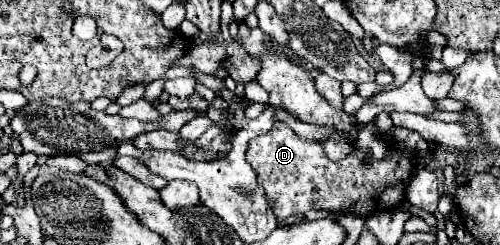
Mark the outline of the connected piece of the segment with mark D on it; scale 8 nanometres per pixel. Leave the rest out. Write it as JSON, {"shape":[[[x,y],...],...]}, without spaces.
{"shape":[[[274,118],[274,128],[270,132],[250,140],[246,160],[256,170],[258,182],[266,190],[268,198],[274,200],[274,212],[276,212],[278,222],[284,222],[288,216],[298,214],[298,212],[306,214],[308,210],[328,210],[328,212],[336,212],[336,214],[354,214],[360,218],[368,218],[368,216],[376,216],[380,212],[388,212],[388,210],[394,210],[396,206],[400,206],[400,202],[404,200],[406,184],[410,182],[410,178],[416,172],[416,160],[412,154],[404,154],[400,150],[388,148],[386,160],[378,162],[378,160],[370,158],[368,164],[364,164],[366,152],[370,152],[370,150],[368,148],[352,148],[352,152],[344,160],[332,162],[330,158],[326,158],[326,152],[320,146],[320,142],[308,142],[304,138],[298,138],[288,128],[288,124]]]}

